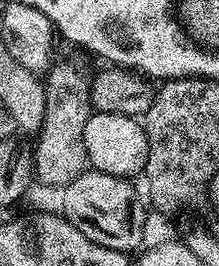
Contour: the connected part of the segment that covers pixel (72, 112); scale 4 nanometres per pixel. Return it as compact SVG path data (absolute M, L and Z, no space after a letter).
M56 61L45 74L45 120L33 145L33 174L47 186L62 188L81 176L89 166L85 152L85 124L91 118L93 74L79 62Z

